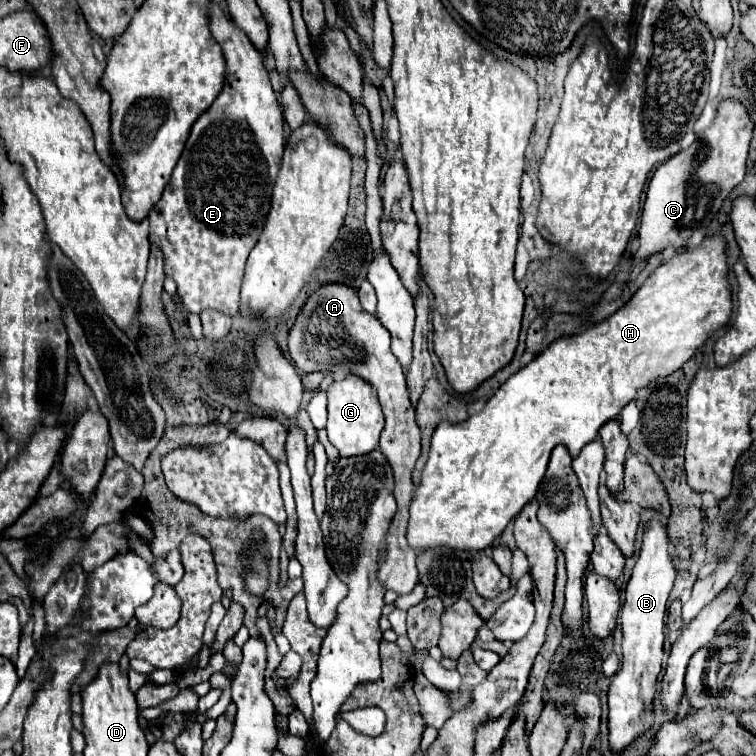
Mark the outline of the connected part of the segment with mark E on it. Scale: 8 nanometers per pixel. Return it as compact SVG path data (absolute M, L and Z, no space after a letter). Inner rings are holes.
M211 3L211 33L223 47L227 79L213 105L195 121L185 151L173 169L171 181L167 183L161 199L149 211L149 239L161 245L165 253L165 275L177 283L177 293L191 313L199 315L205 309L213 309L227 317L235 317L239 309L245 261L263 231L273 185L281 169L281 157L285 151L283 113L271 89L259 51L215 3Z

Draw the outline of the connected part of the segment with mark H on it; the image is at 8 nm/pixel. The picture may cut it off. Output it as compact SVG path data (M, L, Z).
M707 237L693 251L675 255L655 269L617 313L579 335L553 341L527 367L511 375L487 401L483 411L461 423L441 421L433 433L429 459L411 501L411 519L407 525L409 547L417 553L437 547L471 553L489 549L507 523L535 497L555 445L567 445L571 457L575 457L585 443L597 437L601 425L617 417L635 399L639 387L671 375L691 359L707 337L729 321L731 311L725 243L721 237Z

